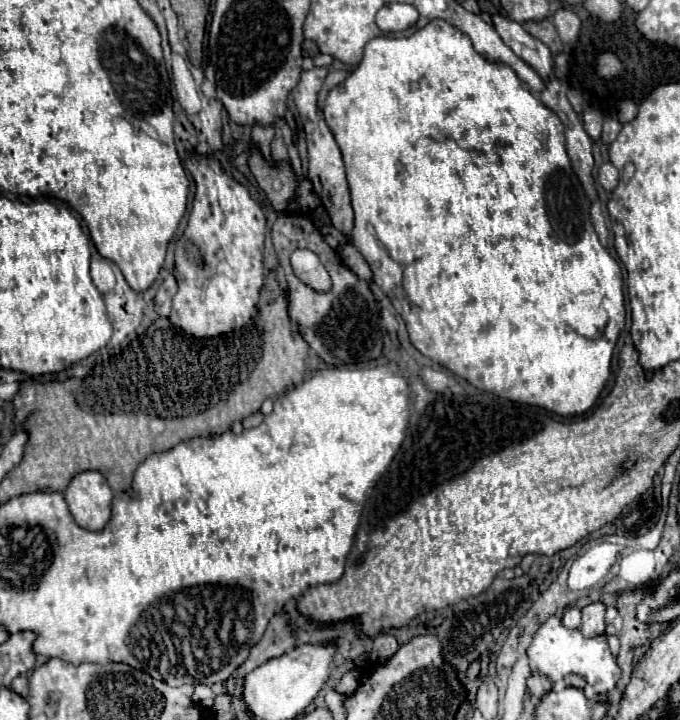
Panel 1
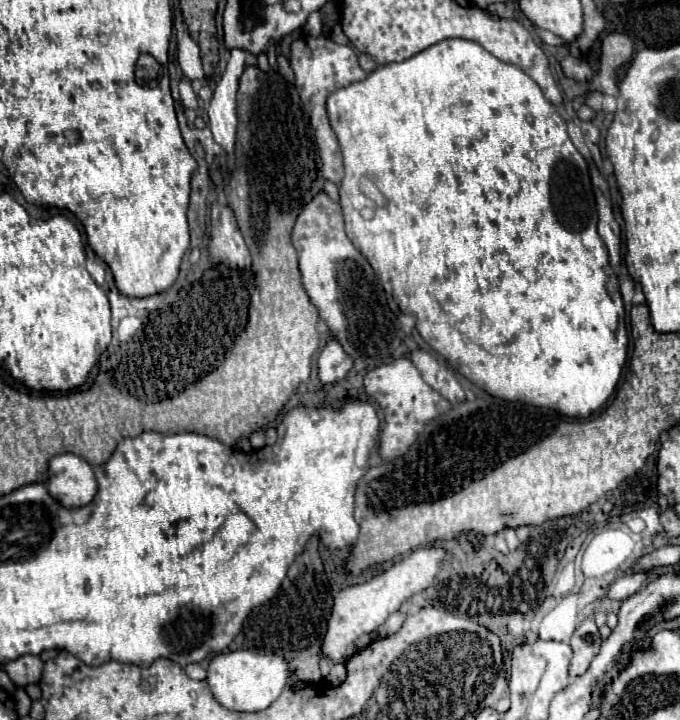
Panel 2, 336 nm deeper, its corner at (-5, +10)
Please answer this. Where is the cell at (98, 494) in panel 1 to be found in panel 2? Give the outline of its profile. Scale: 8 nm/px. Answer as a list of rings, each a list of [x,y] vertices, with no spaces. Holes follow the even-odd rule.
[[[58,454],[48,464],[48,492],[64,508],[78,508],[96,496],[96,478],[90,464],[76,454]]]

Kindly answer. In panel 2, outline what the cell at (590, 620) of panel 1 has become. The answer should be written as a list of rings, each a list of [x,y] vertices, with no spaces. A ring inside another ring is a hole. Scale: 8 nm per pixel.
[[[584,620],[570,638],[570,646],[574,650],[570,662],[570,676],[580,676],[588,670],[594,656],[600,652],[600,632],[594,620]]]

